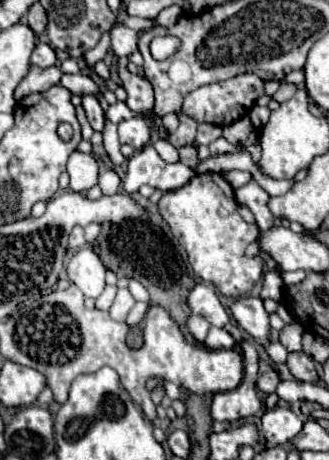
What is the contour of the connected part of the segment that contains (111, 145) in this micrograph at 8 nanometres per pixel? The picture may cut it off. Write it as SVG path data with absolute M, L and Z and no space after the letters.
M106 121L106 129L104 129L104 147L106 147L110 159L116 167L120 167L126 161L124 155L120 153L120 141L118 141L118 133L116 133L116 125L110 121Z

